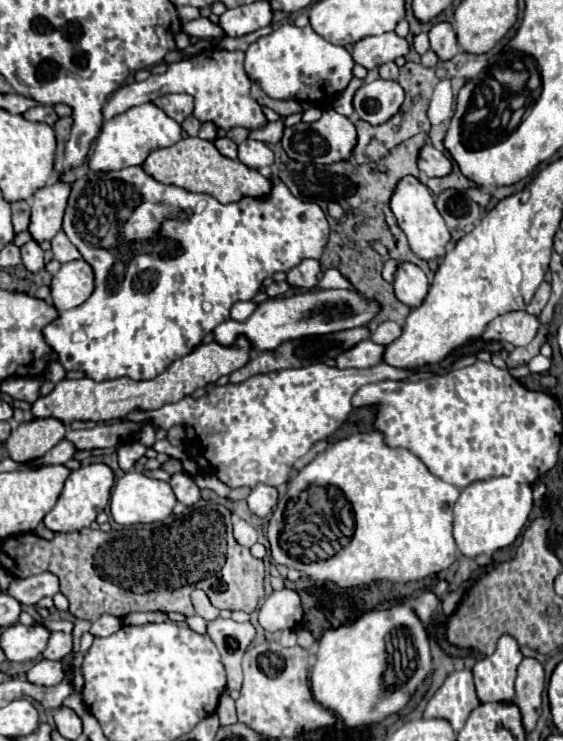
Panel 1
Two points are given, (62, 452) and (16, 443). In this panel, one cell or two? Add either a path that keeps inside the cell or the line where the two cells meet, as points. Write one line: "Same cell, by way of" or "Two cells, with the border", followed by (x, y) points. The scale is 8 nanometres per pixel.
Two cells, with the border (26, 465), (29, 461), (43, 457), (47, 451), (50, 451), (65, 438)

